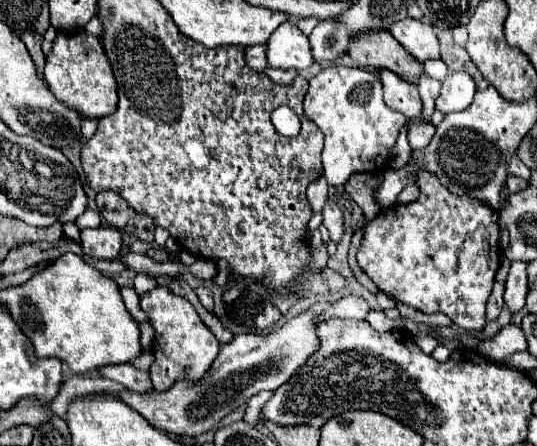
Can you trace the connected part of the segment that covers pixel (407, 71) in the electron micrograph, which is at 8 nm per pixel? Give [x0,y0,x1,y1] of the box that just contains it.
[347,29,423,83]

